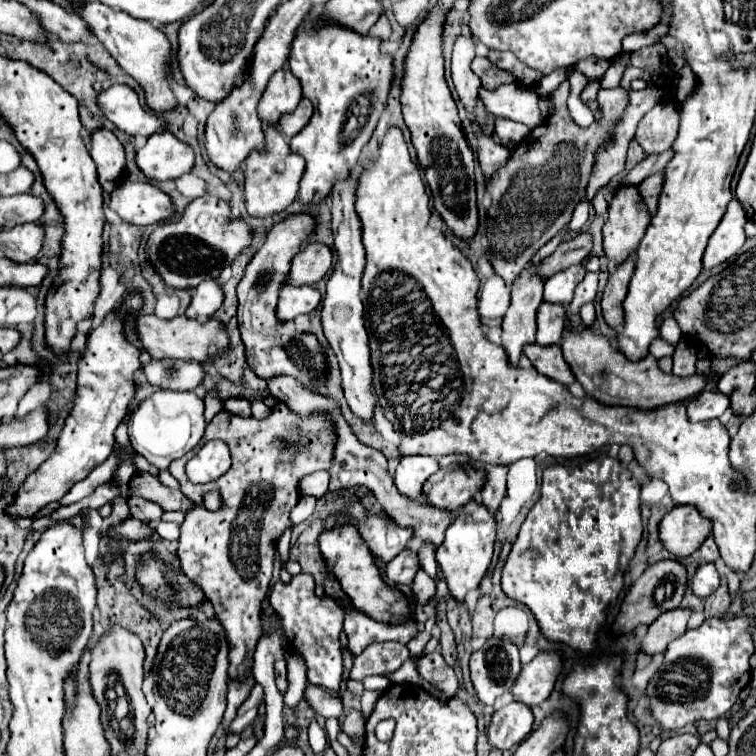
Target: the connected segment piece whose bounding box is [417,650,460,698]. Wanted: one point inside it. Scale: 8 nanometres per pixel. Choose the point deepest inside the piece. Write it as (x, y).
(433, 669)

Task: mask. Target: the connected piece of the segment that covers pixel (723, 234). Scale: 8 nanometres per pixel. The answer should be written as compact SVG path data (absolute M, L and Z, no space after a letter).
M733 198L725 212L725 220L721 220L721 224L717 226L717 232L713 232L705 248L705 254L703 254L705 270L713 270L715 266L721 266L741 250L747 238L743 232L745 222L747 222L745 210L739 204L739 200Z

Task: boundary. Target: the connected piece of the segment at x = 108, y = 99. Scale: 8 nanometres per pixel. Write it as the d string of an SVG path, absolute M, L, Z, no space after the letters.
M115 84L101 92L99 104L103 114L129 136L145 136L167 130L167 118L155 114L151 108L141 106L139 94L125 84Z

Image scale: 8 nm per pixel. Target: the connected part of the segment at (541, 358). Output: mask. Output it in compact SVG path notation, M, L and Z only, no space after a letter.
M533 342L533 344L527 344L523 352L531 360L531 364L547 378L553 378L555 382L561 382L561 384L571 384L575 380L569 364L563 358L561 344L539 346Z

